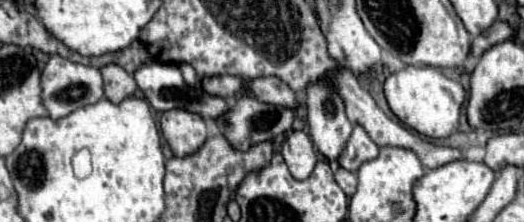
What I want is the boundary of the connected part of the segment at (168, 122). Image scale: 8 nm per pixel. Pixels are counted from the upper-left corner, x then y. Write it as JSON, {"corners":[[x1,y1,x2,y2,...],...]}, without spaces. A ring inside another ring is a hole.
{"corners":[[188,110,164,112,160,118,160,128,174,156,194,154,206,142,206,124,202,116]]}

